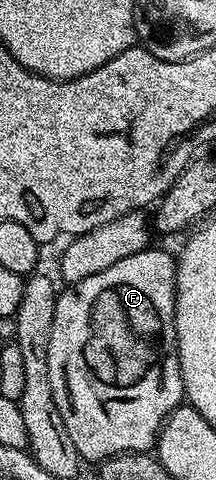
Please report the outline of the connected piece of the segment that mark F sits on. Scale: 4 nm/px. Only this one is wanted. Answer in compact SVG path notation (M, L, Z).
M149 248L142 252L134 252L134 256L126 256L126 260L118 260L118 264L110 264L110 268L102 268L102 272L94 272L94 276L86 276L86 280L69 285L56 295L54 308L54 328L50 328L50 392L54 392L54 404L58 404L58 412L62 412L62 424L74 440L74 448L81 459L88 458L93 464L99 464L115 454L142 454L155 447L160 428L168 415L185 401L184 381L180 371L180 361L176 351L176 258L164 250Z

